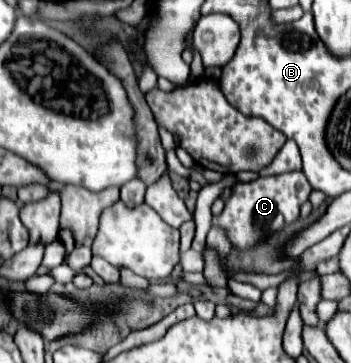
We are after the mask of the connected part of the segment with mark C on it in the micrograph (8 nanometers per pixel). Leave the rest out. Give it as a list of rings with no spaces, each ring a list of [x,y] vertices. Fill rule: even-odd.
[[[302,170],[284,172],[278,176],[258,176],[252,182],[238,182],[232,186],[232,194],[224,202],[222,214],[214,216],[212,222],[228,232],[230,242],[238,250],[244,250],[262,242],[266,236],[280,230],[282,226],[294,222],[300,214],[300,204],[308,200],[310,192],[312,186],[308,184]]]

